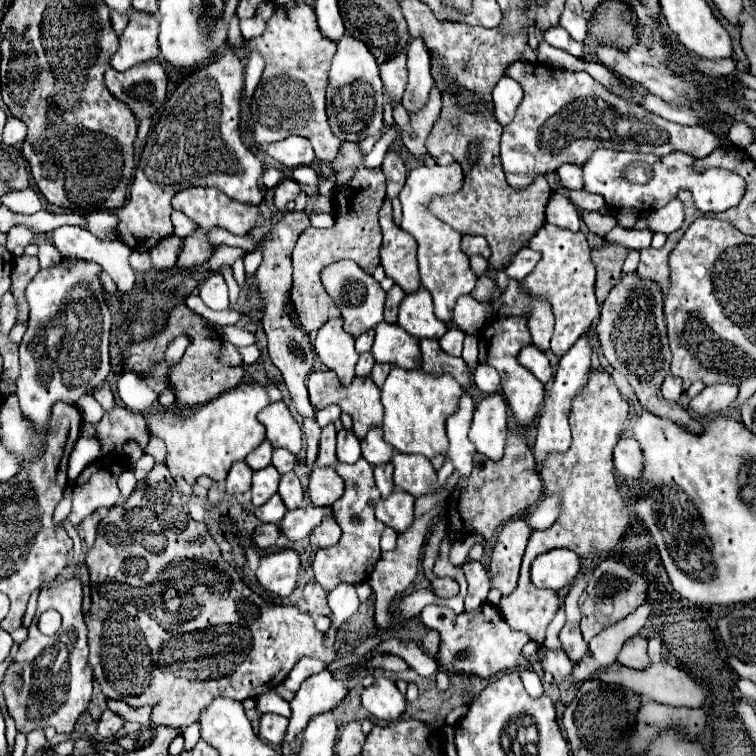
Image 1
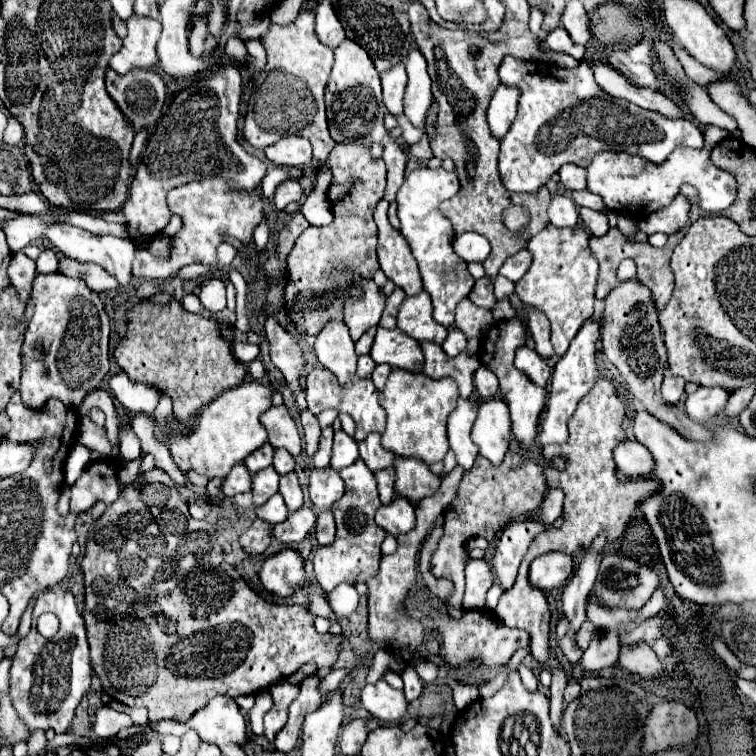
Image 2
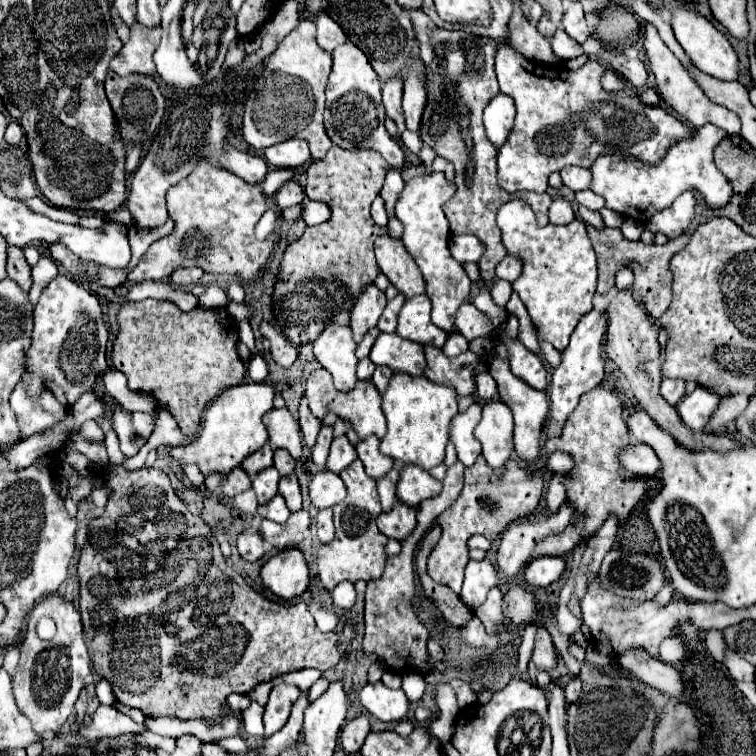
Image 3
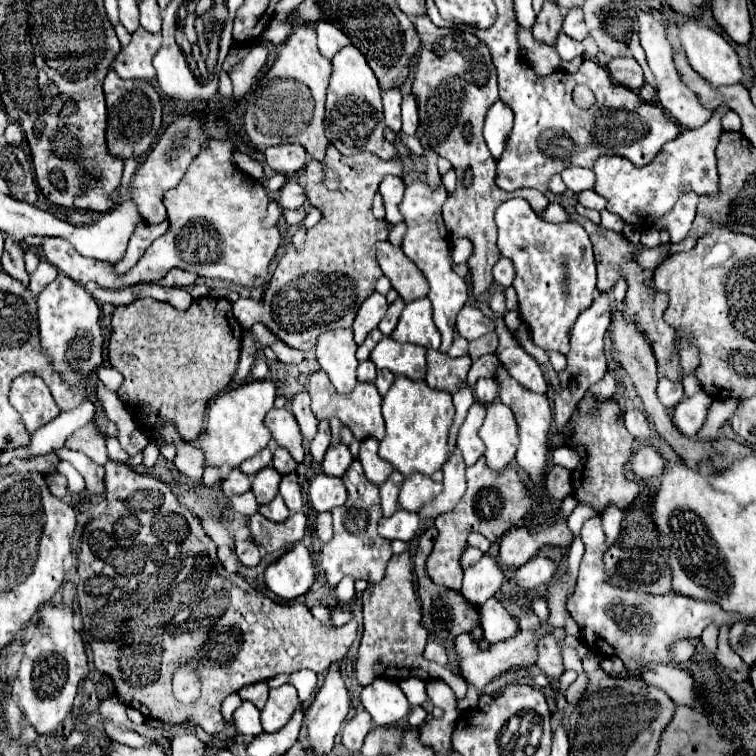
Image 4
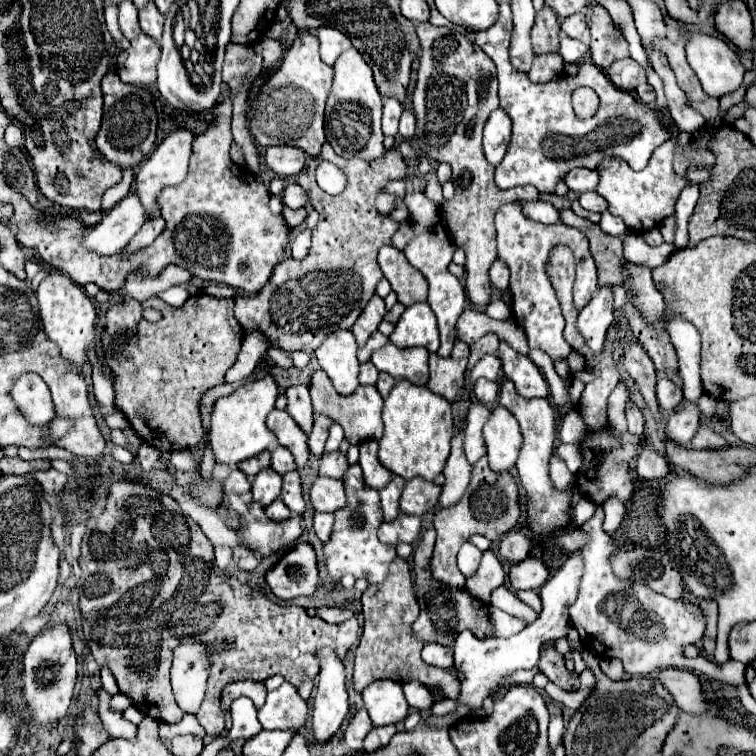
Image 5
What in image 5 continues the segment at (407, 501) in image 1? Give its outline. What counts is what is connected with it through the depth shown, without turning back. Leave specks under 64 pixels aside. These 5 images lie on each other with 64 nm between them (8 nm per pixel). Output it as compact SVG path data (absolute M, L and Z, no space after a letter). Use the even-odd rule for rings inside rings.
M400 512L396 520L382 522L378 528L378 538L386 544L398 544L398 542L416 542L420 536L420 518L408 516Z

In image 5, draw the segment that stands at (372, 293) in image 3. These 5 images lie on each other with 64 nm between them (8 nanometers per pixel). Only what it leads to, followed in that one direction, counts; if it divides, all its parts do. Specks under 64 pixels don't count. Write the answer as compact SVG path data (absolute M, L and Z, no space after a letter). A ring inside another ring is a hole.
M372 296L372 300L368 302L368 306L362 310L362 314L358 316L358 320L356 320L356 324L352 326L352 334L356 336L356 342L358 342L358 346L364 346L366 344L366 340L368 340L368 336L372 334L372 332L376 332L378 330L378 324L382 322L382 318L384 318L384 314L386 314L386 306L384 306L384 300L380 298L380 296Z

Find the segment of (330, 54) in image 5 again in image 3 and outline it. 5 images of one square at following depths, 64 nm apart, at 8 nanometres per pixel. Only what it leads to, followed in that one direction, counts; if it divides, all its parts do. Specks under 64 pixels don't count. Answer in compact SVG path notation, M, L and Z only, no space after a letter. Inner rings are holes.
M318 12L314 16L314 22L316 22L316 28L318 28L316 40L326 52L332 52L336 46L346 42L346 34L326 12Z

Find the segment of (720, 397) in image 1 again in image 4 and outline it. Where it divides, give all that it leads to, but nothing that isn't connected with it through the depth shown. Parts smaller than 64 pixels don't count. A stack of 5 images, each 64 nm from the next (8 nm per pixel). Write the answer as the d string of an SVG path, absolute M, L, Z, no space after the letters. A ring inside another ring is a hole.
M704 390L696 392L696 396L684 398L672 412L674 424L678 426L678 430L684 432L686 436L696 436L708 416L706 412L708 412L708 406L712 406L712 402L714 400Z

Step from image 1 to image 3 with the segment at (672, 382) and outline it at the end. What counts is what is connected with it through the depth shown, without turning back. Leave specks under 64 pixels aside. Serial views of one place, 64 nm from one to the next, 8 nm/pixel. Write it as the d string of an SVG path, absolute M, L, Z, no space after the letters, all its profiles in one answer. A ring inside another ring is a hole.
M662 378L660 394L662 394L672 406L676 406L676 404L684 398L684 380L680 380L680 378Z

